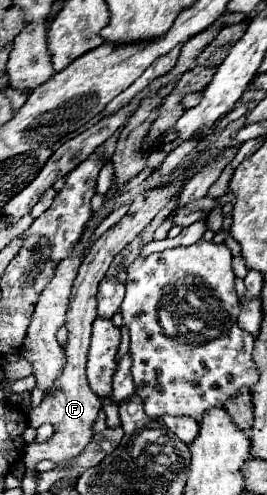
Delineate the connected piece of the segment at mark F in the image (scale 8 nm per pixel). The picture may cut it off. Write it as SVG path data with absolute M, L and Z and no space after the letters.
M170 184L170 186L160 186L160 188L154 188L154 190L140 192L136 196L136 200L132 202L130 210L126 212L126 216L122 216L122 220L116 226L112 226L108 232L104 232L94 242L90 254L80 264L78 276L74 280L72 296L70 296L70 306L68 306L68 312L66 312L66 328L68 328L70 334L68 334L68 342L64 346L64 352L66 352L64 372L62 372L62 376L56 382L54 394L50 394L50 398L44 398L42 404L38 408L32 408L30 414L28 414L28 424L30 426L38 428L44 422L50 422L56 428L56 432L54 432L54 436L48 442L42 442L42 444L32 442L32 444L28 444L22 458L48 458L56 466L66 466L68 462L76 460L82 454L82 450L92 442L92 438L94 438L92 426L94 426L96 416L98 416L98 410L102 406L100 406L98 396L90 390L90 386L86 382L86 354L88 354L88 346L90 346L92 322L96 320L96 300L94 300L94 296L98 292L98 284L106 276L106 270L108 270L110 262L114 260L114 256L134 236L138 236L144 230L144 226L168 204L168 200L178 190L180 190L180 186L172 186Z

